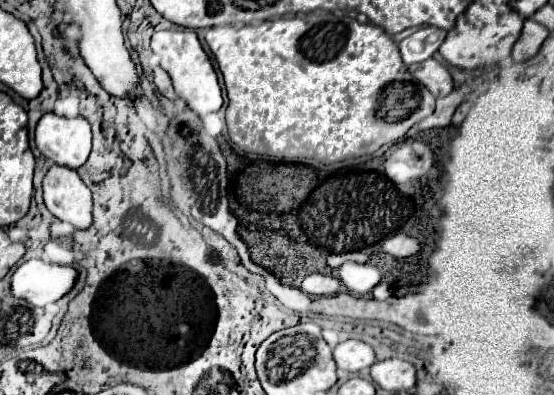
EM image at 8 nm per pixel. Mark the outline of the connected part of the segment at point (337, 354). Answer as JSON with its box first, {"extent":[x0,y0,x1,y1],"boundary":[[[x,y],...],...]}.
{"extent":[333,339,375,373],"boundary":[[[349,339],[349,341],[339,343],[333,349],[333,359],[339,369],[357,373],[375,363],[375,353],[367,343],[359,341],[359,339]]]}

